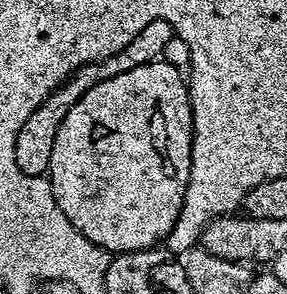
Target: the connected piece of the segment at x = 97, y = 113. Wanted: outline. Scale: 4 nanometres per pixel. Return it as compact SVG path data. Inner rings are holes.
M160 60L141 64L137 68L129 68L129 72L121 72L121 76L109 76L109 80L101 80L97 84L93 84L93 88L89 88L83 93L81 100L77 100L77 104L73 104L73 108L69 108L65 120L61 120L57 140L53 140L49 179L53 196L56 197L61 211L93 244L102 246L108 252L150 250L156 244L162 243L168 232L177 224L177 218L183 208L185 188L191 179L191 136L194 129L193 98L189 93L188 83L181 70L167 61Z

